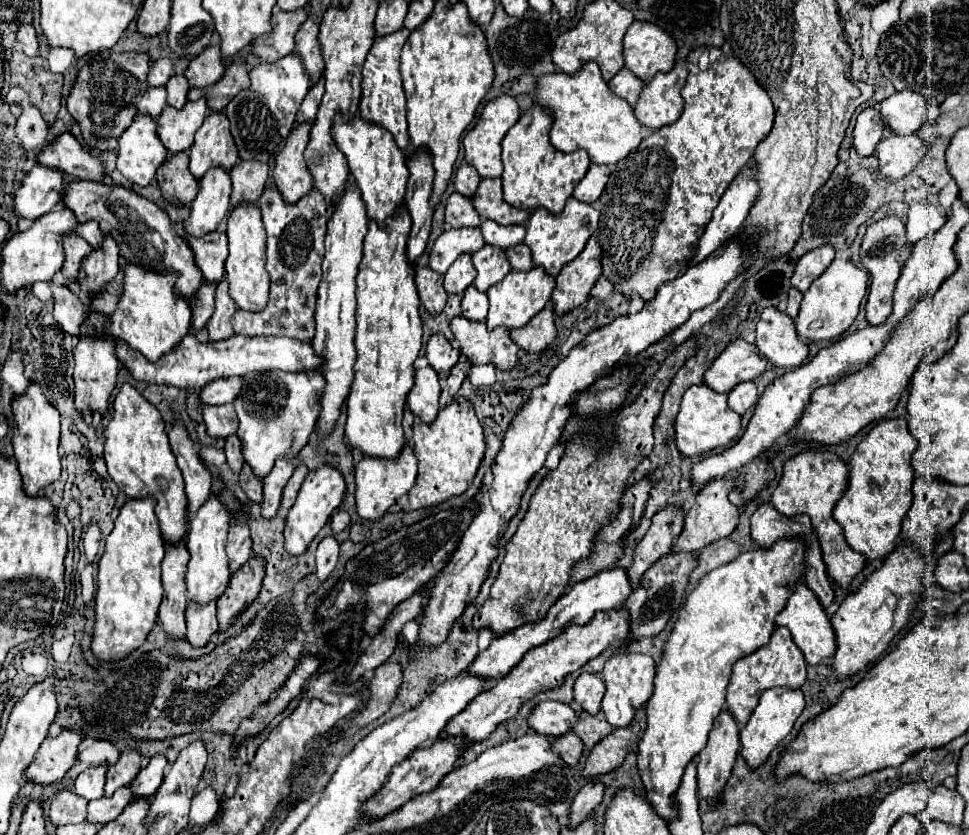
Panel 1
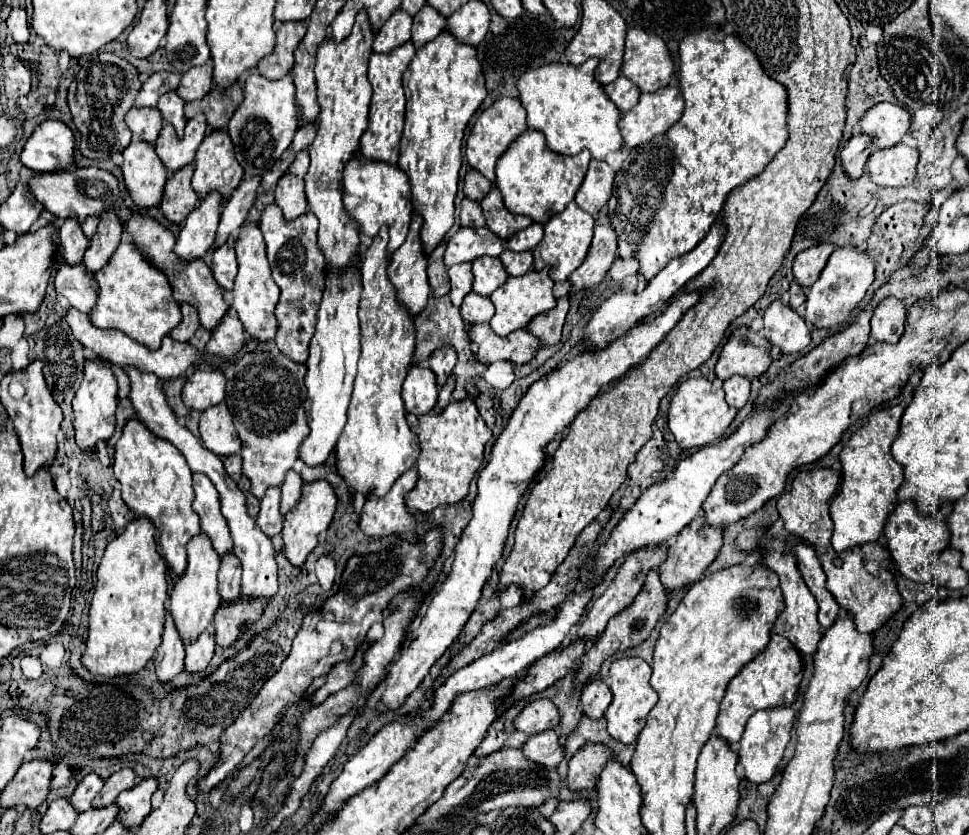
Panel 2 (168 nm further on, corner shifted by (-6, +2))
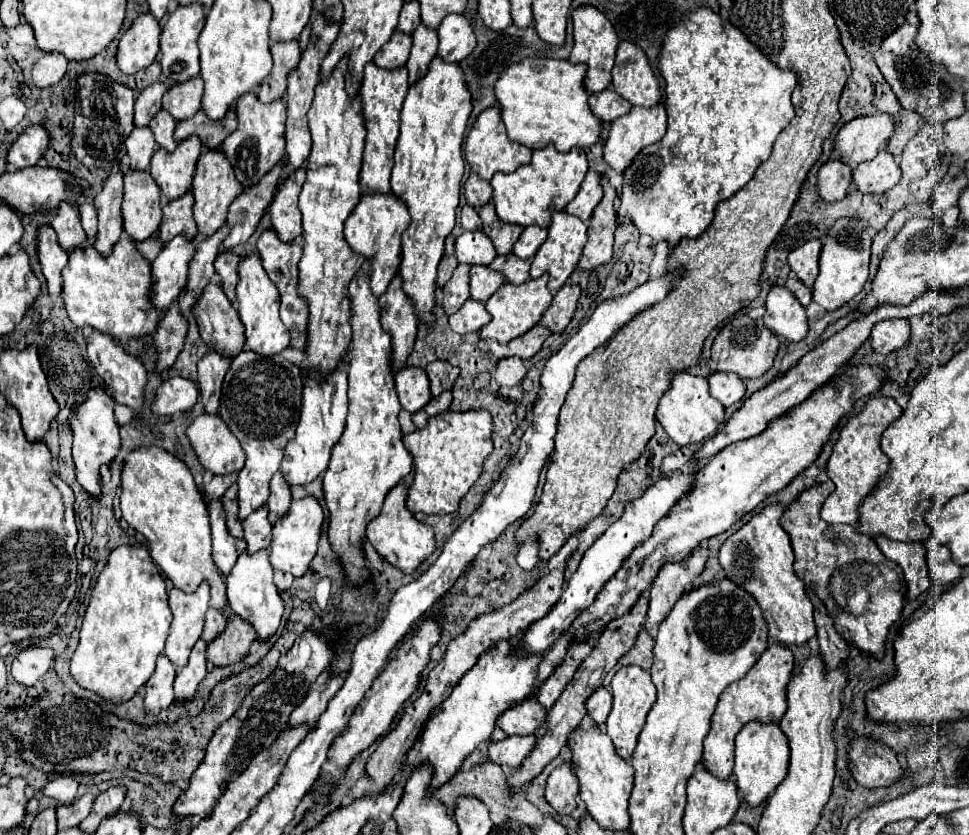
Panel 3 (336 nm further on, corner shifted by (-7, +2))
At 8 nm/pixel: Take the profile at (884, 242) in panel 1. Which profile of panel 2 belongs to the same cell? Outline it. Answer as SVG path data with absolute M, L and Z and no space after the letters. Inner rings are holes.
M897 297L883 299L871 317L871 337L875 341L895 343L897 337L903 333L905 323L905 305Z

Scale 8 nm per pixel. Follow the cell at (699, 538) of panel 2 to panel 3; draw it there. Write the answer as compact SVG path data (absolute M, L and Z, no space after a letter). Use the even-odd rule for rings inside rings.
M698 547L684 563L678 565L668 563L660 569L654 585L648 591L650 605L648 605L646 625L644 625L648 633L654 633L654 627L666 619L674 603L692 585L692 581L704 571L706 559L708 559L708 549Z

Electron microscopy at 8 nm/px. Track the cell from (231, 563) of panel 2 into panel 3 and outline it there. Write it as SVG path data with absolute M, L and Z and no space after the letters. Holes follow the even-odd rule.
M226 605L226 611L220 613L220 611L208 611L206 617L204 617L204 631L202 631L202 641L206 643L212 643L226 627L226 621L228 621L228 615L230 615L230 607Z

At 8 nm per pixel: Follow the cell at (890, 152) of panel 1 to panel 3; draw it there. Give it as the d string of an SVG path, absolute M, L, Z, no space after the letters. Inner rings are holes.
M878 151L872 161L864 161L854 167L852 181L862 193L884 193L900 181L900 167L888 151Z

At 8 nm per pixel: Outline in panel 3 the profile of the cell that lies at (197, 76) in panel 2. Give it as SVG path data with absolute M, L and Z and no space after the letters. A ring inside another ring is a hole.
M200 77L190 79L188 83L178 83L164 93L162 109L168 111L176 121L192 119L194 113L200 109L202 91L204 83L200 83Z

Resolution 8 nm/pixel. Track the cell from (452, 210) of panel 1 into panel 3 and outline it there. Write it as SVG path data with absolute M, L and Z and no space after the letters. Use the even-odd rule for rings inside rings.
M470 205L462 207L462 211L460 211L460 225L462 225L464 231L480 229L480 217L478 217L474 207L470 207Z

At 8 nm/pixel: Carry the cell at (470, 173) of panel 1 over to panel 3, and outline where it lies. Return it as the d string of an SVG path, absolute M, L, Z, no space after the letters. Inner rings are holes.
M470 173L470 177L464 183L464 197L468 205L472 205L474 209L480 209L492 199L492 187L488 181L480 179L476 173Z

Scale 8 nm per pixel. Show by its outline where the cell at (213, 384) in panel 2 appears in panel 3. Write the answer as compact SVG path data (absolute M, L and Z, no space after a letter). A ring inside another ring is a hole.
M170 377L160 383L156 389L156 399L152 403L154 415L174 415L184 413L194 407L198 399L198 387L194 381L184 377Z

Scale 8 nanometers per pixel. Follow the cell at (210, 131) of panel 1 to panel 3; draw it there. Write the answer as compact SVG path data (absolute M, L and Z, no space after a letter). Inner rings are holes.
M204 151L198 159L196 173L194 173L194 183L192 183L192 195L194 195L194 221L198 225L198 231L204 237L214 235L224 223L226 223L226 213L230 203L242 193L240 183L232 175L232 165L228 159L224 159L222 151Z

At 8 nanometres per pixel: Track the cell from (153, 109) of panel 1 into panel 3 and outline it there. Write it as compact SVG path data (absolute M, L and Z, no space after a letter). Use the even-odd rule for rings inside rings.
M148 127L134 129L126 139L130 169L148 171L148 163L154 153L154 147L156 147L156 143L152 143L152 131L148 131Z

